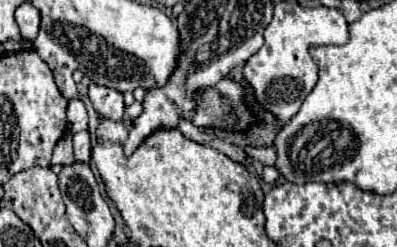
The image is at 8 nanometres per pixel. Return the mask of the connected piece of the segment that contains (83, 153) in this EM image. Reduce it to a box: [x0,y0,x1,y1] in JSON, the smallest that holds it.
[74,131,90,163]

